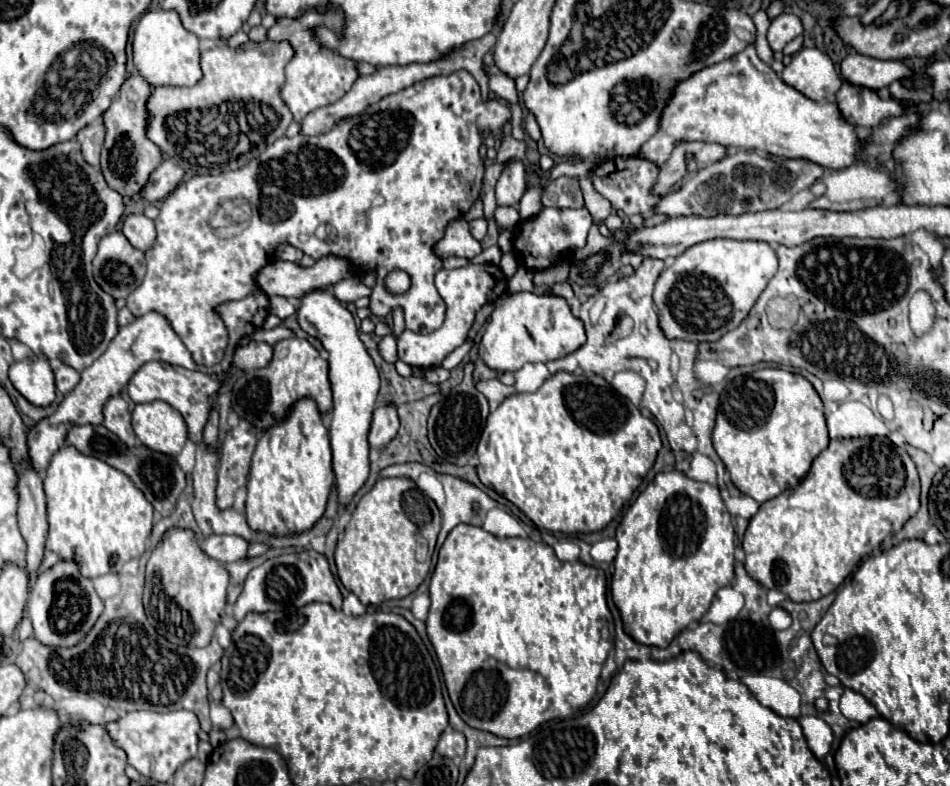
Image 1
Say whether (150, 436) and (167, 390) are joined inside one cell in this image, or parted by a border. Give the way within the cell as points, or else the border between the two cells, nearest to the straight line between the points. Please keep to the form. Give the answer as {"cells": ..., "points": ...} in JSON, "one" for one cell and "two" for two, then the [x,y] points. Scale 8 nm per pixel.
{"cells":"two","points":[[133,405],[161,399],[174,407],[174,409],[177,409],[182,414],[182,417],[184,417],[185,422]]}

